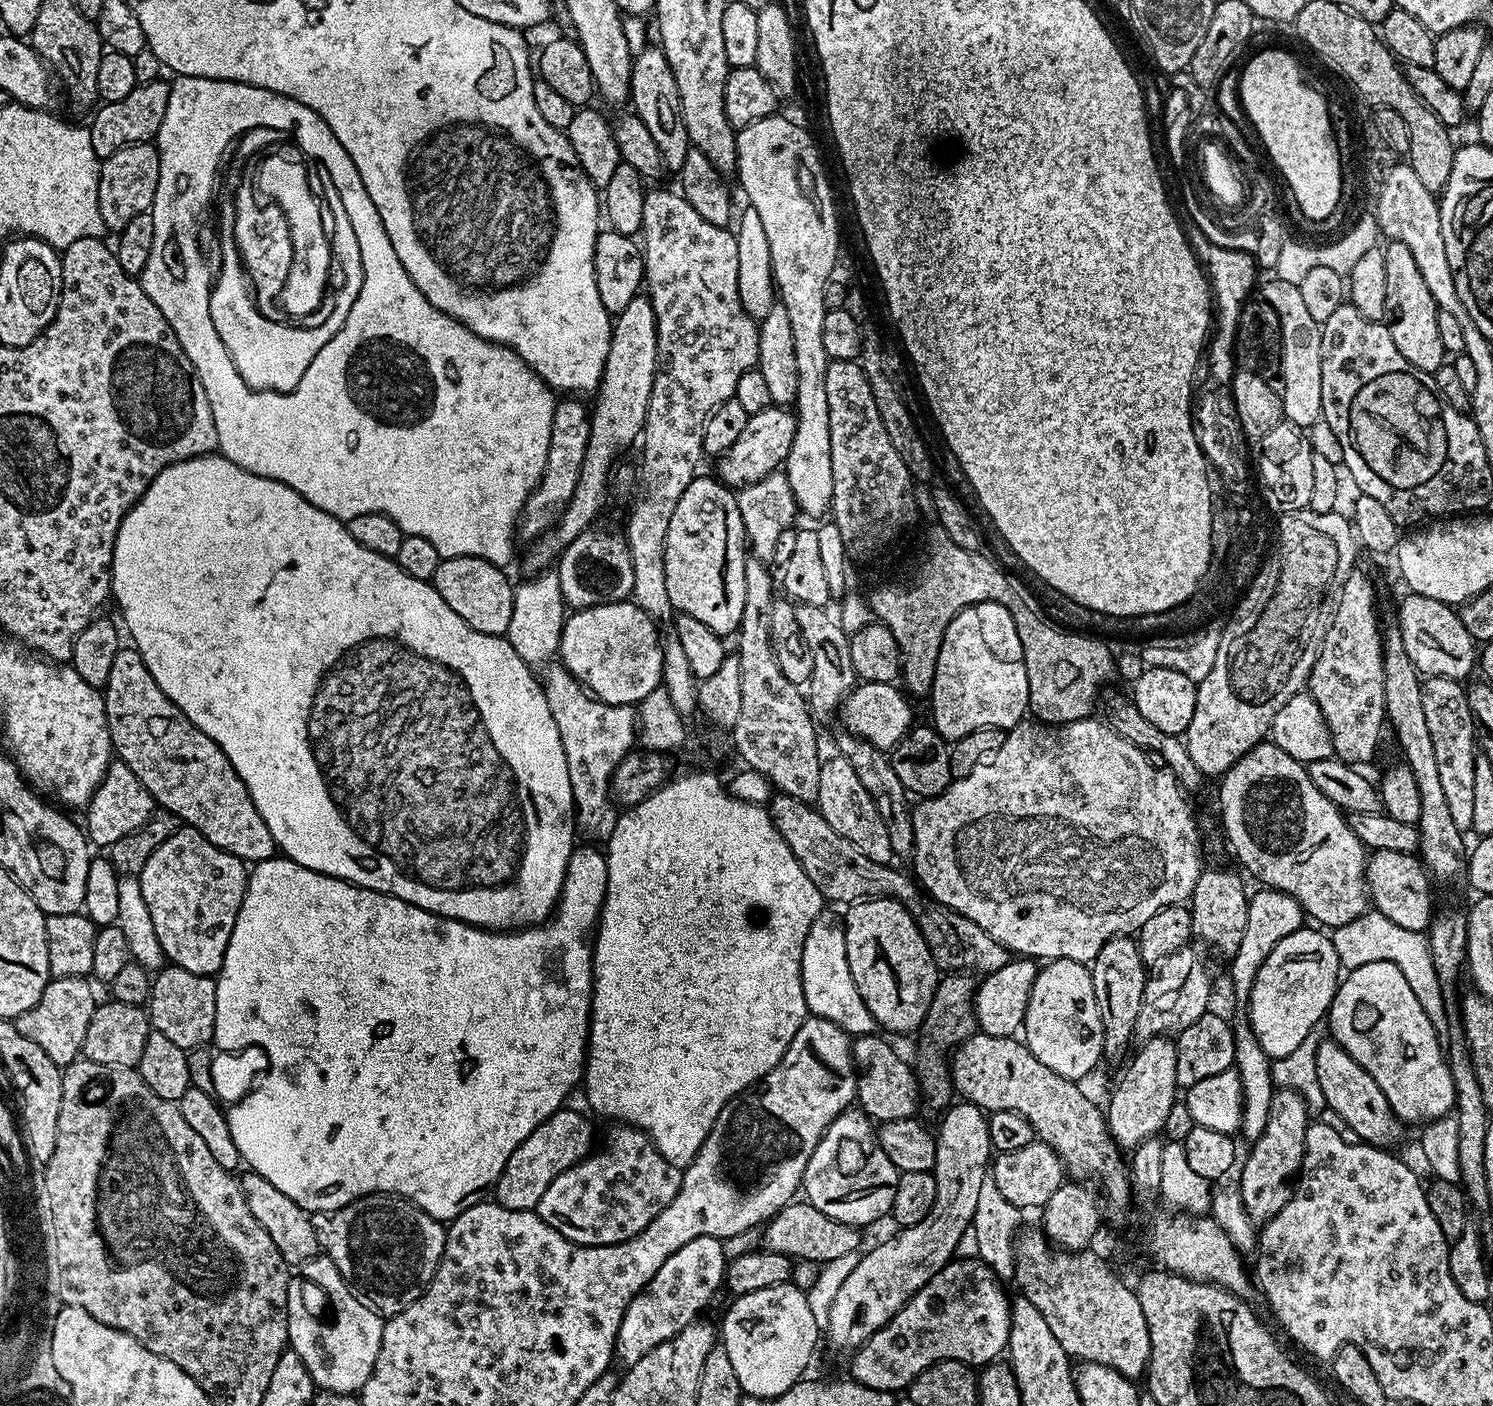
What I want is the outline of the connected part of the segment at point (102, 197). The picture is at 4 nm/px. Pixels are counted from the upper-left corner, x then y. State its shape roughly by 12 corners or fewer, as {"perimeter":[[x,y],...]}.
{"perimeter":[[155,143],[103,157],[98,210],[118,234],[156,203]]}

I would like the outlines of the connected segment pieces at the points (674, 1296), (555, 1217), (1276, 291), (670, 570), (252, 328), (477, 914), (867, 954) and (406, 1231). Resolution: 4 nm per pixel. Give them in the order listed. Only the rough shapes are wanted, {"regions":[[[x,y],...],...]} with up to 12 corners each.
{"regions":[[[718,1238],[674,1250],[626,1306],[615,1359],[674,1338],[722,1288]],[[616,1126],[546,1186],[535,1211],[576,1244],[634,1238],[681,1169]],[[1271,278],[1262,298],[1280,319],[1284,417],[1322,416],[1321,324],[1299,284]],[[697,475],[666,530],[666,594],[719,637],[746,606],[729,485]],[[216,288],[212,316],[246,383],[298,386],[312,352],[336,328],[280,328],[256,298]],[[219,454],[112,595],[277,849],[489,930],[574,847],[504,636]],[[891,898],[843,913],[850,973],[885,1033],[921,1027],[938,969]],[[363,1196],[312,1225],[384,1318],[428,1289],[445,1225],[403,1196]]]}

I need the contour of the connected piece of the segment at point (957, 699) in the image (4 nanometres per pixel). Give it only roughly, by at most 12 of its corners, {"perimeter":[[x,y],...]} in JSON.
{"perimeter":[[975,607],[946,626],[930,701],[949,742],[1015,728],[1026,666],[1003,660]]}

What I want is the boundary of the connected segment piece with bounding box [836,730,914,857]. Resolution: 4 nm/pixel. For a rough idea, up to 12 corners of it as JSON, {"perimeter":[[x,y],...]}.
{"perimeter":[[841,731],[836,744],[874,800],[897,857],[913,855],[912,813],[889,753]]}

